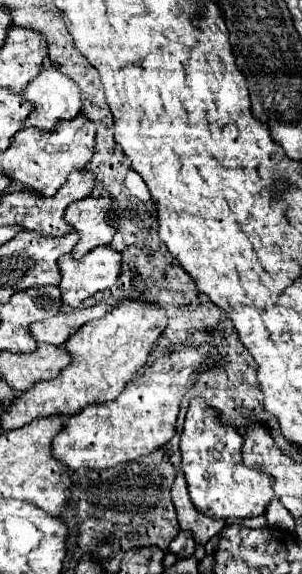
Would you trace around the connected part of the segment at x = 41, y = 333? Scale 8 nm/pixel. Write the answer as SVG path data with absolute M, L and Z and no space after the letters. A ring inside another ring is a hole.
M92 306L92 308L84 308L84 310L70 310L70 312L62 312L56 314L54 318L42 320L42 322L34 322L32 324L32 334L38 342L46 342L46 344L64 344L76 330L80 330L80 326L92 318L100 316L100 306Z

